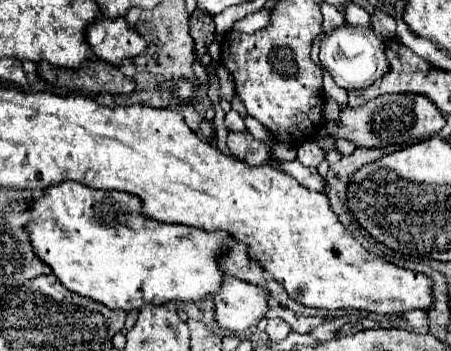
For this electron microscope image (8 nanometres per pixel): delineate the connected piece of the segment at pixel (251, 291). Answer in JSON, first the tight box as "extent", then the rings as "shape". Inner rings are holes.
{"extent":[214,278,268,332],"shape":[[[224,278],[214,298],[214,314],[220,328],[230,332],[242,332],[258,324],[258,320],[268,312],[268,292],[248,282],[238,282],[238,278]]]}

